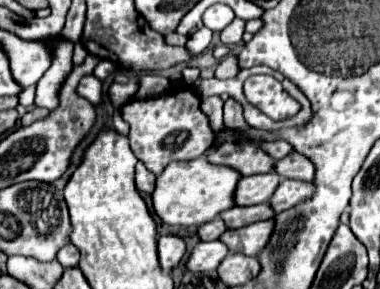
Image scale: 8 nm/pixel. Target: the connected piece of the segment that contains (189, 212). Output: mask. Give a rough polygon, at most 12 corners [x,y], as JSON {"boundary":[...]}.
{"boundary":[[204,156],[170,162],[154,210],[170,226],[202,226],[234,206],[238,170]]}

